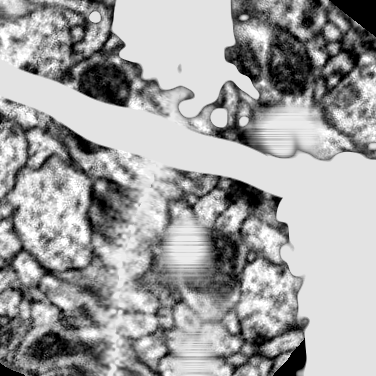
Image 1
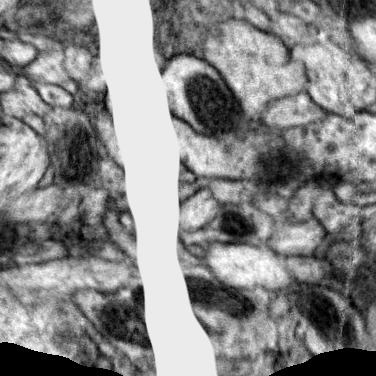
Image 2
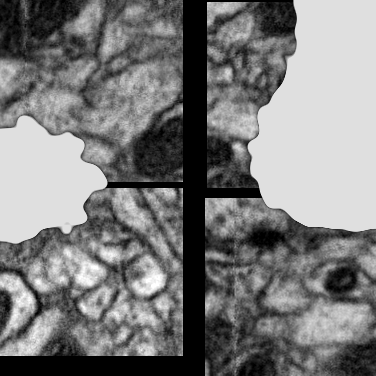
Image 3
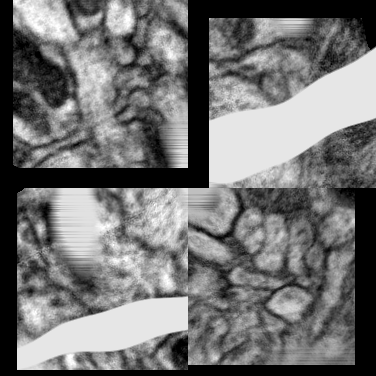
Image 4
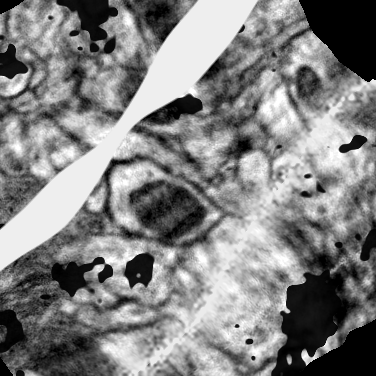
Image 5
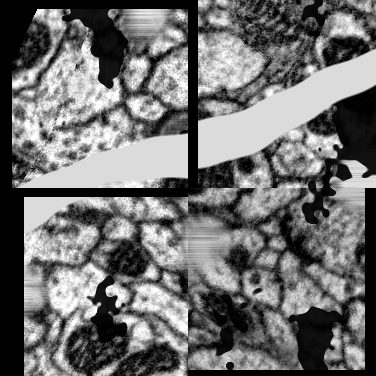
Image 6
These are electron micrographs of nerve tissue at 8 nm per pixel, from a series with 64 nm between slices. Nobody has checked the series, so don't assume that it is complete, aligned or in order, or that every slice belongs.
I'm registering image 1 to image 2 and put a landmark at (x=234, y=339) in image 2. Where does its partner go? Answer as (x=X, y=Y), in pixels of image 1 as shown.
(x=257, y=2)

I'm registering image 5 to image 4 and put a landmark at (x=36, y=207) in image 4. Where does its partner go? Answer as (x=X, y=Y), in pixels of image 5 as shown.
(x=356, y=301)

